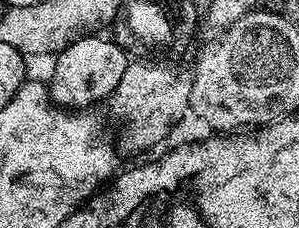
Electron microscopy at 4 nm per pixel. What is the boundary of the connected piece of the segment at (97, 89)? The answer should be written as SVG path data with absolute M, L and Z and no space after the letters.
M82 35L66 44L53 58L54 70L50 73L48 88L50 99L59 109L86 111L97 101L109 102L110 96L120 87L120 79L128 64L128 56L114 41L105 41L96 35Z

